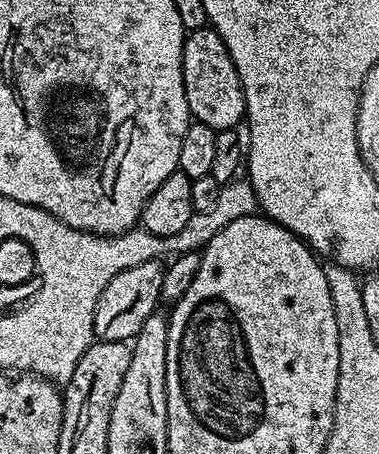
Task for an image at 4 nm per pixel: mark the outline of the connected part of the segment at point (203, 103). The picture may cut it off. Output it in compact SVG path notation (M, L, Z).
M213 27L195 29L186 35L181 69L189 115L196 123L206 124L215 130L236 128L242 123L245 115L243 86L223 38L219 38Z

